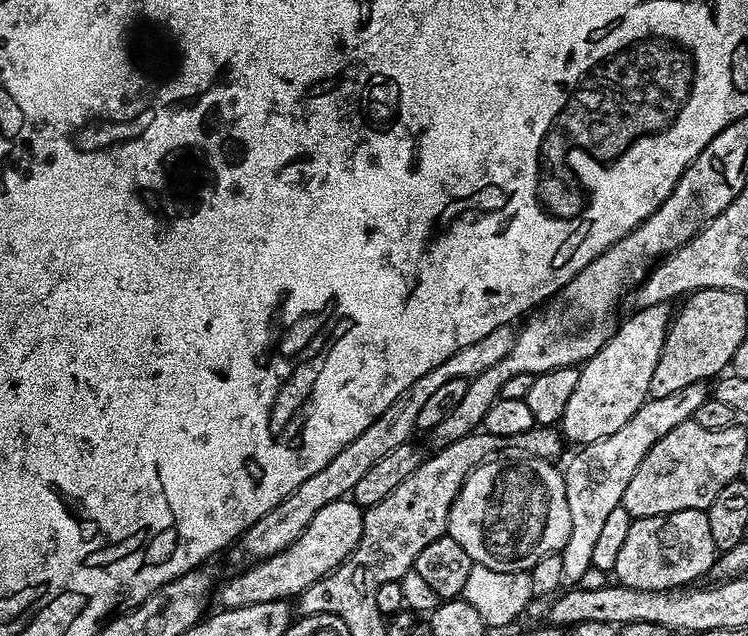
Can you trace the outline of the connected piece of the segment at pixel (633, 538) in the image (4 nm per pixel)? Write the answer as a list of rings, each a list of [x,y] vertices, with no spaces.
[[[705,509],[678,510],[665,516],[641,516],[633,519],[630,531],[626,533],[622,550],[618,553],[614,580],[634,590],[680,590],[696,582],[691,580],[699,576],[707,577],[717,555]]]

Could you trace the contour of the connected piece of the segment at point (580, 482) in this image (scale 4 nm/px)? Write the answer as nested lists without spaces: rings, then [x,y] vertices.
[[[707,383],[691,384],[682,390],[674,390],[674,394],[666,394],[666,398],[649,398],[626,422],[626,426],[598,442],[590,442],[579,449],[580,452],[568,468],[563,469],[566,486],[566,502],[570,506],[570,538],[566,538],[566,546],[559,552],[562,558],[562,581],[565,585],[576,586],[592,568],[594,545],[602,535],[602,525],[615,508],[621,507],[626,494],[626,486],[630,486],[630,478],[634,478],[634,470],[646,458],[650,446],[658,442],[658,438],[666,438],[670,430],[679,424],[688,424],[692,420],[694,410],[709,399],[710,388]]]

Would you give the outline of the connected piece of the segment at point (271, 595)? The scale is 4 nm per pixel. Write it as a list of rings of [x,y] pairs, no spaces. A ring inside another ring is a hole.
[[[351,498],[322,506],[322,510],[310,518],[310,526],[306,526],[306,530],[302,530],[302,534],[290,546],[286,546],[286,550],[265,560],[249,563],[245,572],[230,577],[220,588],[221,605],[224,608],[241,608],[254,606],[258,602],[291,601],[299,597],[314,582],[329,576],[356,549],[362,538],[364,514],[365,509]]]

